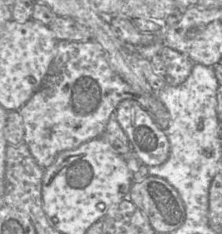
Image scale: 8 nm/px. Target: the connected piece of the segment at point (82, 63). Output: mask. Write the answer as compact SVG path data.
M58 41L54 59L42 85L18 110L23 119L24 144L37 164L46 169L63 151L75 149L90 140L100 138L106 131L109 118L119 103L126 99L135 100L150 113L151 95L142 90L135 90L121 79L110 67L102 47L96 41Z

